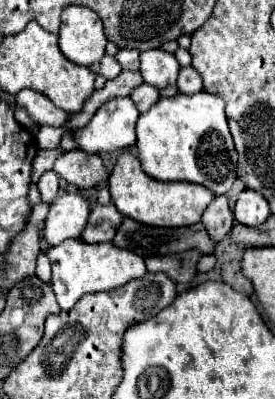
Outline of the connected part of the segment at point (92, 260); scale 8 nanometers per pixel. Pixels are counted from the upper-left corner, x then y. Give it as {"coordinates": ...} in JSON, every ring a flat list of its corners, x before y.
{"coordinates":[[74,238,74,240,66,240,64,244,50,246,48,250,44,250,44,254,48,254,52,264,52,290,62,310,72,310,72,306,84,294,114,290,118,286,124,286,128,280,142,278,146,274,144,258,140,258,138,254,132,254,132,250,116,248,110,242,86,244]]}

